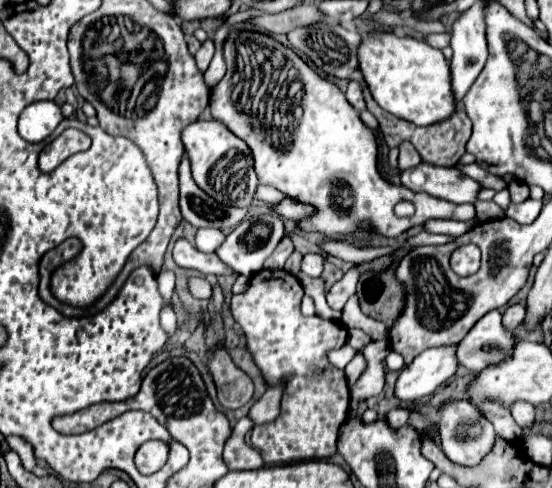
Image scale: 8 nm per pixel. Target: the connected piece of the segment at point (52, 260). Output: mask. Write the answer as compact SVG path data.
M68 238L64 240L60 246L48 250L42 260L40 260L40 284L38 284L38 294L40 298L48 304L48 306L58 306L60 302L56 302L54 296L50 296L50 290L48 290L48 280L50 280L50 272L52 268L58 268L58 264L64 264L68 262L72 256L76 256L78 252L78 240L76 238Z

